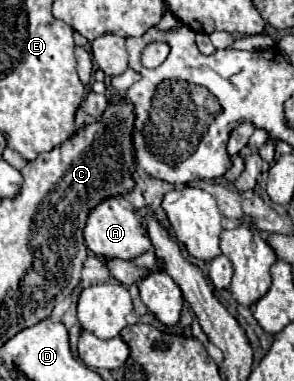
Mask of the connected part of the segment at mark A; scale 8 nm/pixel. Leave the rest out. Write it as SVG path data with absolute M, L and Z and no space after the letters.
M112 197L106 199L104 203L100 203L98 207L94 207L88 215L88 223L84 227L84 239L88 249L102 257L102 259L124 259L124 261L132 261L136 257L140 257L142 253L152 249L152 243L148 239L146 227L142 225L142 221L138 219L138 215L124 207L122 197Z

